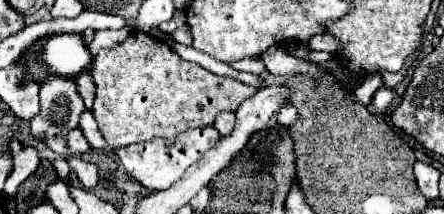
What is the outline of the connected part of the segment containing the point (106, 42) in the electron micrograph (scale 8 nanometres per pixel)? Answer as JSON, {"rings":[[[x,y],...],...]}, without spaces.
{"rings":[[[119,28],[119,30],[99,30],[95,34],[95,40],[89,44],[91,54],[95,56],[99,52],[99,48],[113,48],[115,44],[127,40],[127,36],[131,34],[129,28]]]}

